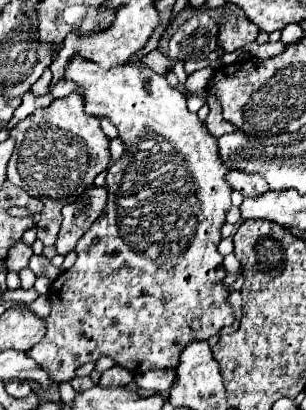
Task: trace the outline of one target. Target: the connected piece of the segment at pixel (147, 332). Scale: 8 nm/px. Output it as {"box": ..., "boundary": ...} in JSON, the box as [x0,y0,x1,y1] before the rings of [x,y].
{"box":[27,54,233,382],"boundary":[[[73,54],[71,60],[65,66],[63,80],[75,82],[79,86],[79,90],[81,90],[81,94],[85,98],[87,114],[111,118],[111,122],[119,130],[119,138],[125,144],[125,152],[107,170],[107,206],[105,206],[103,214],[87,230],[87,234],[77,242],[77,248],[75,248],[77,260],[75,260],[75,264],[69,270],[61,272],[55,278],[55,282],[51,284],[51,290],[49,290],[51,314],[49,314],[49,318],[45,318],[47,334],[43,336],[41,342],[37,342],[27,352],[27,356],[33,358],[35,362],[39,362],[47,370],[47,374],[51,374],[51,378],[59,378],[59,382],[71,380],[79,366],[83,366],[87,362],[95,362],[99,356],[113,358],[115,364],[119,364],[121,368],[129,370],[131,374],[143,374],[143,372],[147,372],[151,368],[175,368],[179,364],[179,354],[181,354],[183,346],[187,346],[187,342],[191,342],[191,340],[207,340],[209,336],[217,334],[223,326],[231,326],[233,324],[231,308],[225,304],[225,298],[227,298],[229,290],[221,284],[221,278],[225,278],[223,256],[217,252],[217,244],[221,240],[219,228],[225,222],[225,212],[231,208],[231,186],[227,186],[227,182],[225,182],[225,174],[227,174],[229,168],[225,166],[225,162],[219,156],[217,140],[207,132],[207,128],[197,118],[197,114],[187,110],[185,94],[181,90],[177,90],[177,88],[171,88],[169,82],[165,80],[165,76],[153,72],[145,64],[127,62],[123,66],[113,66],[109,70],[103,70],[103,68],[99,68],[97,62],[91,62],[91,60],[83,58],[81,54]]]}

